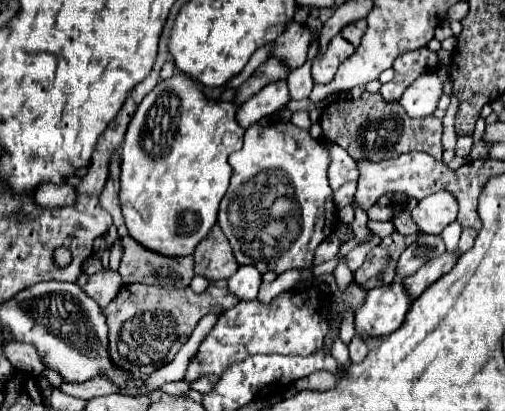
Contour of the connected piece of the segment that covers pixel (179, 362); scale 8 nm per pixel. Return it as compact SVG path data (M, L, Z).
M206 315L206 317L200 319L200 323L196 325L196 329L194 329L194 333L190 335L190 339L188 339L188 341L182 345L182 349L176 353L174 361L168 363L168 365L164 365L162 369L154 371L154 373L148 377L150 389L156 387L156 385L162 387L164 383L170 383L170 381L180 381L180 379L184 377L184 371L186 371L186 367L188 367L188 361L190 361L192 355L196 353L200 341L208 335L208 329L214 327L216 319L218 319L216 315Z

